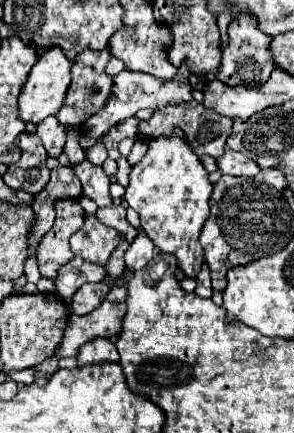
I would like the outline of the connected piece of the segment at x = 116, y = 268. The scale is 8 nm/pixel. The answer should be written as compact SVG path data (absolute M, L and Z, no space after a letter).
M122 236L122 242L120 242L118 250L114 250L114 254L110 256L110 260L106 262L106 268L108 268L108 274L110 274L110 276L106 276L104 282L106 282L108 286L114 286L114 280L122 276L122 270L124 270L124 252L126 252L128 246L130 246L130 244L128 244L126 238Z

